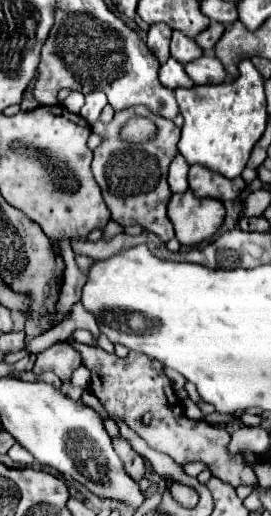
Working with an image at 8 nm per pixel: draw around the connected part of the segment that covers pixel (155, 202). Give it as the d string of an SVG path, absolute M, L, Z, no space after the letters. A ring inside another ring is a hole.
M134 106L134 108L118 110L114 114L112 122L108 122L108 124L102 124L102 122L92 124L92 132L102 138L102 144L94 150L92 168L94 168L94 178L96 178L98 186L102 188L104 202L112 212L112 220L120 226L140 224L144 230L154 232L164 244L170 242L174 238L174 228L166 214L166 206L168 206L172 192L166 182L166 176L168 176L170 162L178 154L176 144L180 140L180 128L172 120L152 114L148 108ZM132 116L150 118L158 126L158 136L154 140L140 142L140 144L124 142L118 132L120 132L122 124Z

